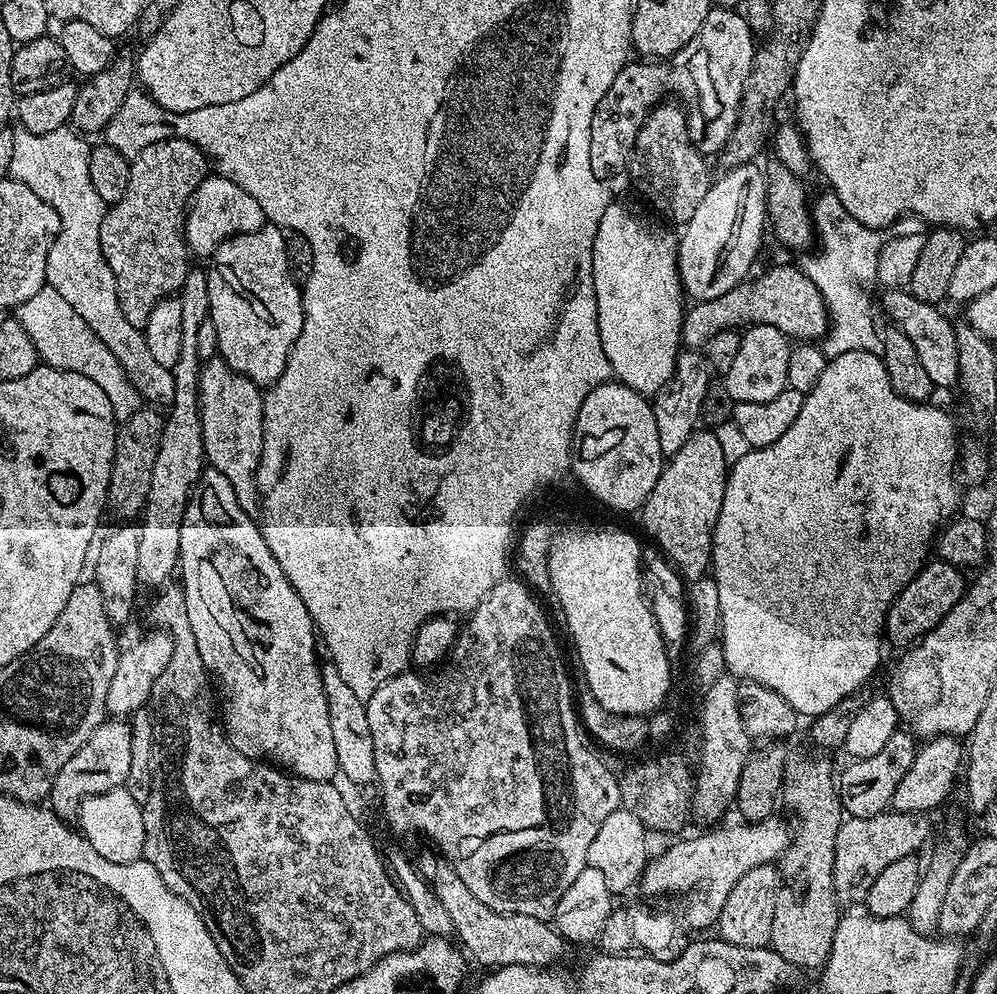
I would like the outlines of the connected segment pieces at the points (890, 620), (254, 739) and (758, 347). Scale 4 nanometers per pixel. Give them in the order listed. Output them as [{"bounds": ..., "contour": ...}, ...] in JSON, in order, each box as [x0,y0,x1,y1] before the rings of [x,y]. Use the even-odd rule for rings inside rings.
[{"bounds":[884,558,966,646],"contour":[[[939,558],[925,563],[920,573],[892,600],[888,615],[884,618],[886,640],[892,644],[911,646],[925,636],[944,615],[953,608],[966,591],[965,573],[947,560]],[[933,563],[933,564],[932,564]]]},{"bounds":[178,466,338,781],"contour":[[[211,466],[205,467],[199,478],[196,479],[196,484],[192,487],[192,493],[184,511],[180,527],[178,580],[186,594],[186,615],[190,617],[190,627],[194,629],[194,642],[198,642],[198,654],[202,654],[202,662],[206,666],[209,677],[219,685],[219,695],[220,692],[224,695],[222,727],[230,746],[234,746],[234,750],[246,754],[252,760],[283,766],[290,770],[291,775],[300,776],[304,780],[331,781],[332,775],[336,776],[338,771],[333,731],[330,730],[330,717],[327,714],[327,696],[323,693],[322,678],[320,677],[322,664],[320,660],[316,661],[316,644],[318,648],[316,625],[313,624],[312,616],[306,610],[302,598],[298,598],[294,586],[286,578],[282,566],[278,566],[270,546],[266,546],[264,536],[260,533],[259,523],[253,517],[248,516],[246,510],[242,510],[242,506],[238,506],[238,502],[234,498],[234,489],[230,486],[229,480],[224,475],[218,474],[218,470]]]},{"bounds":[722,324,790,402],"contour":[[[754,324],[740,337],[738,354],[728,373],[722,376],[724,388],[728,391],[729,401],[770,402],[770,398],[778,398],[782,390],[788,387],[786,370],[790,363],[790,337],[782,334],[782,330],[774,330],[774,326]]]}]

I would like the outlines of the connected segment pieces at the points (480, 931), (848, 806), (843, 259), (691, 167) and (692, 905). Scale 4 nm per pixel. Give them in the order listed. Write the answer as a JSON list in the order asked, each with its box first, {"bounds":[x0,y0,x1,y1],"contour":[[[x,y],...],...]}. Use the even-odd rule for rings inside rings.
[{"bounds":[418,850,566,970],"contour":[[[432,850],[422,853],[420,864],[418,860],[418,871],[428,881],[438,902],[442,902],[446,914],[450,914],[452,931],[459,947],[471,959],[473,956],[478,963],[485,964],[485,969],[495,970],[506,966],[551,969],[563,958],[566,941],[548,920],[539,920],[530,914],[490,910],[490,906],[478,902],[478,898],[470,894],[466,882],[458,878],[454,866],[445,856]]]},{"bounds":[838,730,918,818],"contour":[[[897,730],[878,750],[878,754],[871,758],[862,758],[861,760],[852,760],[849,768],[838,776],[838,791],[840,798],[840,807],[849,817],[874,818],[880,812],[889,807],[892,800],[892,794],[898,782],[902,782],[906,770],[910,770],[910,762],[914,762],[918,751],[917,741],[911,732],[907,730]]]},{"bounds":[802,190,886,358],"contour":[[[824,190],[817,200],[815,197],[810,207],[814,240],[818,247],[808,254],[813,256],[805,258],[802,271],[814,286],[818,286],[828,307],[828,332],[822,338],[824,355],[831,358],[851,352],[869,352],[880,356],[881,333],[872,321],[872,304],[864,297],[859,280],[875,277],[876,263],[886,241],[885,233],[878,228],[867,228],[855,220],[831,190]],[[840,291],[852,292],[852,296],[840,297]]]},{"bounds":[626,103,712,224],"contour":[[[668,103],[657,104],[647,116],[635,139],[626,172],[637,190],[658,213],[678,224],[685,224],[694,216],[712,178],[708,176],[703,153],[694,145],[685,111],[679,103]]]},{"bounds":[639,818,790,929],"contour":[[[769,818],[757,824],[735,822],[729,828],[716,826],[704,830],[701,836],[692,836],[689,840],[677,839],[665,852],[657,852],[649,859],[640,875],[639,891],[648,896],[693,891],[692,901],[688,904],[688,924],[692,928],[711,929],[722,914],[735,883],[759,864],[779,861],[789,847],[790,829],[776,819]]]}]

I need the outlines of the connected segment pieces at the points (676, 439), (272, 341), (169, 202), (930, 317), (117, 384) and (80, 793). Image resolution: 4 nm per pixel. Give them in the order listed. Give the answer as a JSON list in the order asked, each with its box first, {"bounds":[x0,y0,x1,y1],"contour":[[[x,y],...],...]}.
[{"bounds":[651,350,708,458],"contour":[[[684,350],[676,357],[672,377],[651,401],[654,410],[654,422],[658,425],[658,446],[662,446],[665,458],[672,457],[682,449],[687,440],[696,432],[700,423],[700,411],[704,408],[704,399],[708,396],[708,357],[700,350]]]},{"bounds":[207,222,304,386],"contour":[[[268,222],[263,228],[231,236],[216,247],[210,257],[212,268],[207,269],[210,290],[208,318],[217,331],[219,359],[225,360],[239,376],[245,376],[261,386],[271,386],[279,378],[288,361],[298,334],[302,334],[304,321],[304,297],[301,285],[295,283],[288,269],[288,252],[285,233],[277,225]]]},{"bounds":[100,140,210,330],"contour":[[[163,140],[146,146],[146,150],[131,157],[128,169],[130,182],[126,182],[126,194],[122,194],[122,198],[118,198],[102,218],[100,245],[106,266],[110,266],[110,274],[114,274],[122,314],[126,314],[130,326],[143,330],[150,318],[150,310],[154,310],[158,302],[179,293],[186,280],[190,253],[184,240],[184,213],[196,195],[196,188],[210,174],[210,161],[201,148],[194,146],[194,142]]]},{"bounds":[884,288,958,389],"contour":[[[889,288],[884,292],[884,312],[891,323],[906,334],[914,346],[918,361],[930,376],[930,382],[937,389],[953,387],[958,378],[958,352],[956,350],[956,324],[948,321],[937,305],[922,302],[912,296],[911,291],[901,288]]]},{"bounds":[14,286,142,422],"contour":[[[45,286],[38,290],[38,294],[33,294],[31,298],[26,298],[26,302],[18,305],[14,312],[15,319],[19,320],[22,330],[30,334],[30,342],[34,342],[34,350],[37,357],[47,367],[61,368],[70,370],[74,374],[83,374],[84,377],[90,378],[110,398],[110,406],[114,410],[117,421],[123,422],[129,420],[139,408],[142,407],[142,397],[140,392],[128,381],[126,370],[106,350],[106,342],[82,322],[82,317],[75,312],[74,306],[58,294],[58,290]]]},{"bounds":[49,718,132,820],"contour":[[[122,718],[105,719],[90,734],[82,749],[78,750],[55,776],[49,796],[52,811],[63,820],[73,819],[87,797],[123,787],[130,769],[131,753],[132,736],[129,723]]]}]

